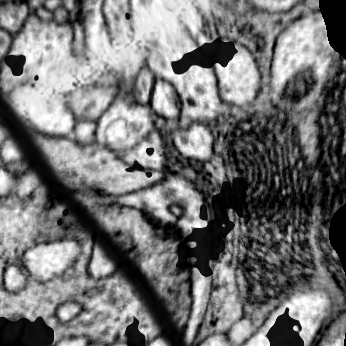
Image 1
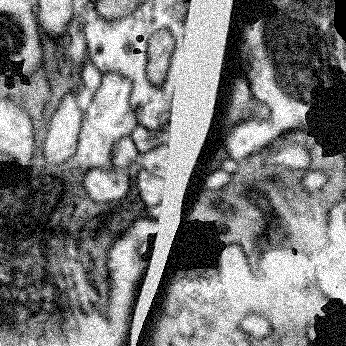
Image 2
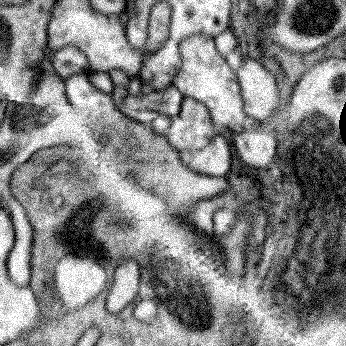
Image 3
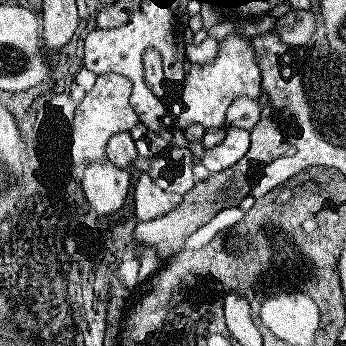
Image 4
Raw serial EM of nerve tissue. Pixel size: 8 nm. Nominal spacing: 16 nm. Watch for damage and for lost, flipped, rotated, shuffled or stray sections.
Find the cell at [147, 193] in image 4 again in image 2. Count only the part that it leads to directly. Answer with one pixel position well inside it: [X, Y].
[154, 189]

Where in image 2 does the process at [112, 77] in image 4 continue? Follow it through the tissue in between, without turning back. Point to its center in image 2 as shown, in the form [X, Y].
[108, 118]

